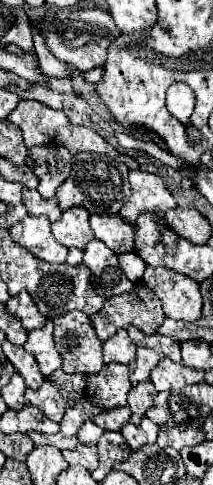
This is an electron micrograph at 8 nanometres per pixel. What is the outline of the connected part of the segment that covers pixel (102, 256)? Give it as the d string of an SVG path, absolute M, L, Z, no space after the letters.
M92 240L84 248L84 264L92 272L94 292L102 298L112 298L134 288L118 266L118 256L100 240Z

